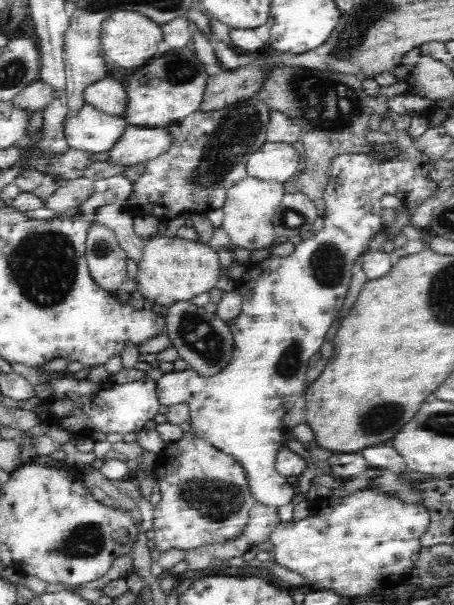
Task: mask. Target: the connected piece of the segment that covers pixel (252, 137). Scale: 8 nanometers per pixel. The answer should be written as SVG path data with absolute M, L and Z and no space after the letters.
M251 97L207 116L191 113L163 127L171 143L165 151L159 152L159 155L146 163L145 171L134 181L132 192L125 203L128 213L134 219L150 218L157 224L167 224L181 215L207 214L209 210L222 209L227 190L233 183L248 176L244 166L248 157L267 142L266 132L271 115L272 112L257 97Z

